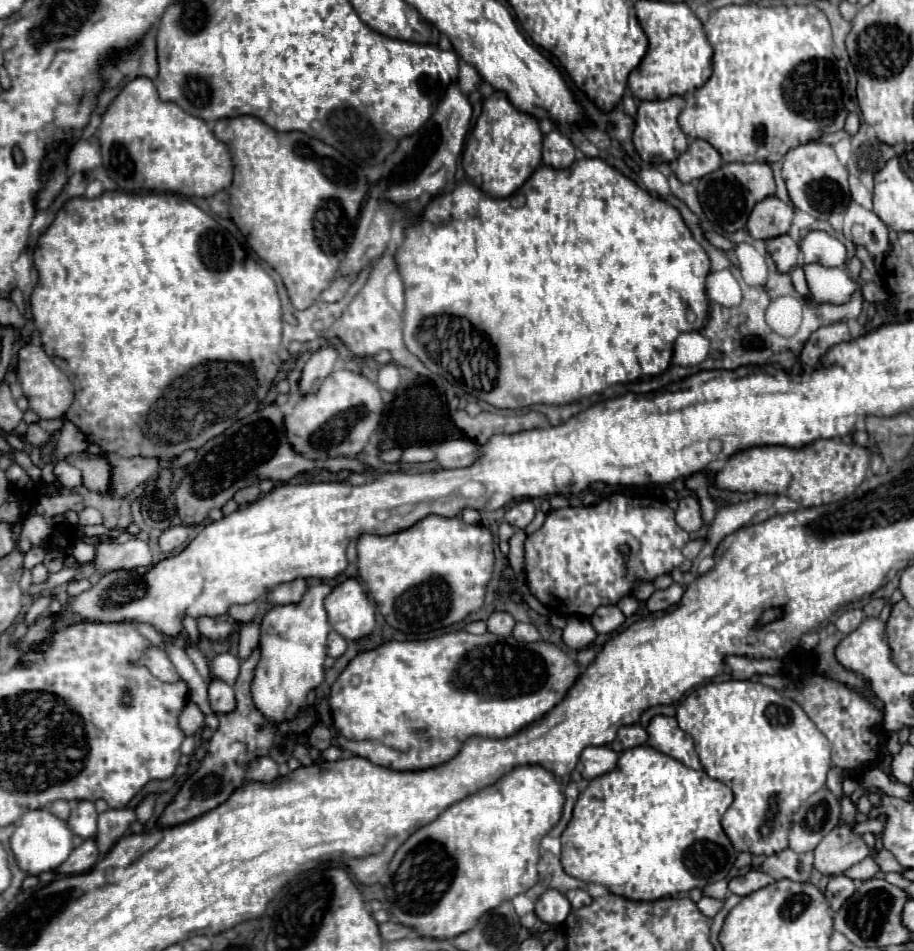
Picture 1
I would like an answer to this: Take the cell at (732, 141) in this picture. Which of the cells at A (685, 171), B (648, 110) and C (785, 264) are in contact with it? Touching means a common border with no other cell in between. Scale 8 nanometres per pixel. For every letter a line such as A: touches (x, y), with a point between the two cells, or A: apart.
A: touches (711, 146)
B: touches (679, 123)
C: apart

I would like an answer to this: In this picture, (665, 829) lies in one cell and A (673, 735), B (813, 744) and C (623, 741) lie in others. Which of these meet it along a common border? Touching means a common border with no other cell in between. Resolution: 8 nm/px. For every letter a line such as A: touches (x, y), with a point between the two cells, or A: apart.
A: touches (673, 757)
B: touches (727, 807)
C: touches (631, 747)

